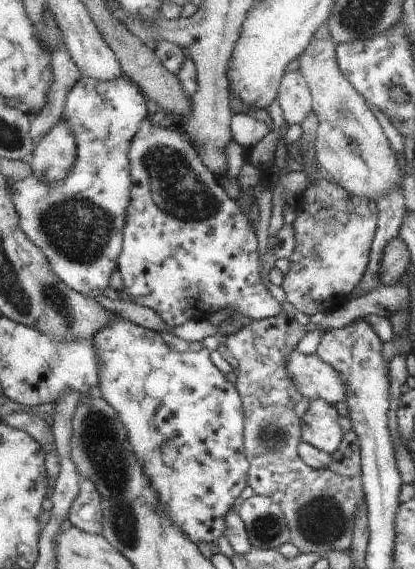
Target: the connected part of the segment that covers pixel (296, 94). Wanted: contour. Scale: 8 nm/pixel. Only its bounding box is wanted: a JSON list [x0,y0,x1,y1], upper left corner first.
[277,69,313,126]

